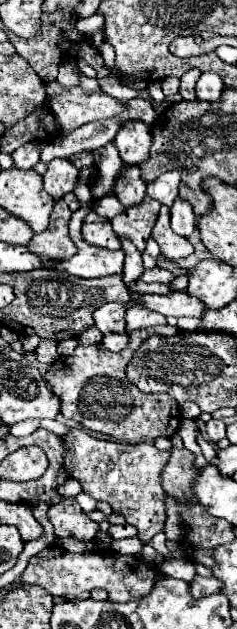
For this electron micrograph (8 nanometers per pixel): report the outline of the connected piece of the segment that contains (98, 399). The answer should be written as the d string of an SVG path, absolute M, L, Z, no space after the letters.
M165 325L165 327L151 327L151 329L137 329L129 333L129 347L123 353L111 353L103 345L79 345L73 355L59 357L51 363L45 379L51 385L51 391L61 399L61 413L67 419L81 423L83 427L107 435L121 443L137 443L137 441L151 441L155 437L171 437L179 429L181 413L177 401L166 393L159 397L151 397L141 393L133 383L127 383L125 367L133 359L139 345L151 335L177 335L179 329Z

